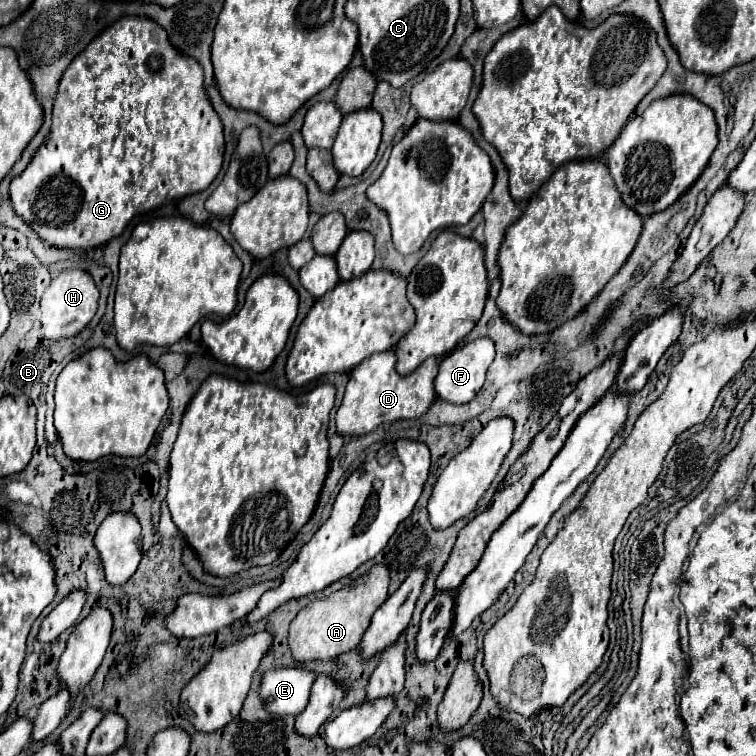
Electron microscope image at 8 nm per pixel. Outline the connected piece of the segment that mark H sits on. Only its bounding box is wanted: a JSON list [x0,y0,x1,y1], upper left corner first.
[40,269,98,339]

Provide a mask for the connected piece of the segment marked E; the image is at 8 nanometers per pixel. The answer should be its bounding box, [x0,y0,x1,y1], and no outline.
[260,667,316,715]

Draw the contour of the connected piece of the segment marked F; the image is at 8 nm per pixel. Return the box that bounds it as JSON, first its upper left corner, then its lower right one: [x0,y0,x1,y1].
[436,339,494,403]

